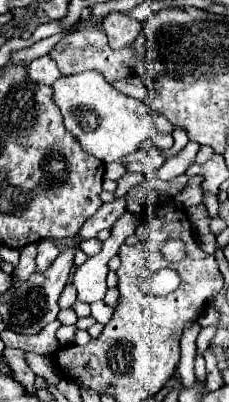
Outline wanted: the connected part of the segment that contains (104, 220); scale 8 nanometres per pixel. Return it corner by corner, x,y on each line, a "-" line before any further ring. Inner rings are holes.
118,198
118,200
112,200
112,202
108,202
108,204
102,204
100,206
100,210
90,218
90,220
86,220
84,222
84,226
80,228
80,232
74,236
78,242
82,242
82,240
90,240
90,238
94,238
100,230
104,230
104,228
112,228
112,224
114,224
114,220
120,216
120,212
124,212
126,210
126,198

